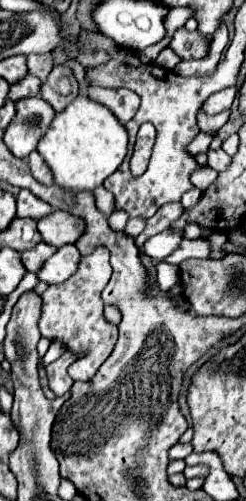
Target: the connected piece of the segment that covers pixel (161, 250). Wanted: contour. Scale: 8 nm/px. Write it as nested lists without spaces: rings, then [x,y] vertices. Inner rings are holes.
[[[165,230],[163,234],[153,236],[151,240],[145,242],[145,254],[149,254],[151,258],[159,260],[159,258],[167,258],[169,254],[173,254],[179,246],[179,242],[185,238],[183,230]]]

